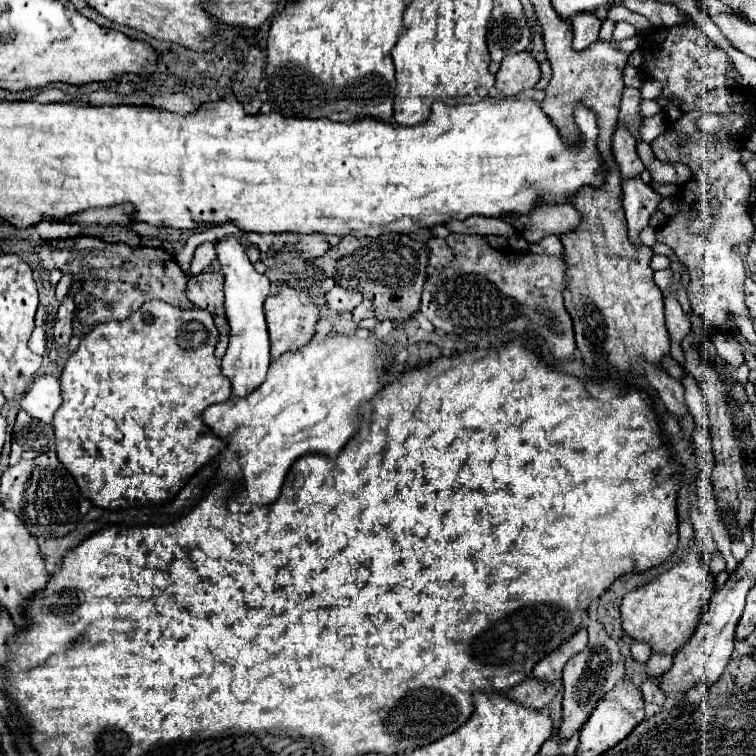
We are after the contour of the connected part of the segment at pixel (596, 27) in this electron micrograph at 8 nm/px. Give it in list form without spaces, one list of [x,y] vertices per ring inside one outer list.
[[[574,15],[570,25],[572,25],[572,33],[574,33],[574,39],[572,39],[574,51],[582,51],[590,43],[598,41],[602,21],[596,15]]]

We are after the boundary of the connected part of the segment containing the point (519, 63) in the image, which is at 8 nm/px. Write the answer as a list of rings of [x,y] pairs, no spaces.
[[[522,51],[502,59],[500,71],[496,73],[496,93],[500,95],[518,95],[524,89],[532,89],[540,79],[540,67],[530,53]]]

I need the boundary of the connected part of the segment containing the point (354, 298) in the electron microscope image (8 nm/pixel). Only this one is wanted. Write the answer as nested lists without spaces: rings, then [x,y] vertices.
[[[334,285],[326,293],[326,303],[328,303],[328,307],[332,307],[336,311],[352,311],[354,307],[358,307],[362,303],[362,293],[350,289],[350,287]]]

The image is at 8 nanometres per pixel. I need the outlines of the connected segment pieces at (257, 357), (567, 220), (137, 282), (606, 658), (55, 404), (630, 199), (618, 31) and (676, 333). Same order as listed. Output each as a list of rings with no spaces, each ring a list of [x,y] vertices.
[[[228,237],[216,243],[216,259],[220,261],[222,273],[226,277],[224,305],[226,319],[230,323],[230,345],[222,359],[222,373],[232,381],[232,393],[244,397],[266,379],[266,371],[270,365],[270,343],[264,319],[264,299],[270,295],[270,281],[266,275],[254,269],[236,237]]]
[[[540,205],[528,215],[510,215],[506,219],[528,243],[538,243],[546,235],[562,235],[580,225],[580,213],[570,205]]]
[[[78,235],[72,239],[46,241],[38,247],[38,257],[42,267],[60,269],[64,273],[72,273],[74,281],[82,281],[82,291],[76,293],[76,305],[80,305],[86,297],[94,301],[86,307],[78,309],[78,319],[88,325],[96,325],[112,319],[126,319],[132,311],[136,311],[144,301],[160,299],[164,303],[176,305],[180,309],[190,309],[192,303],[186,297],[188,277],[178,267],[174,257],[164,249],[154,247],[130,247],[126,243],[104,243],[98,237]]]
[[[590,613],[588,619],[588,645],[584,651],[580,651],[578,655],[574,655],[574,659],[568,659],[566,667],[564,667],[564,717],[562,717],[562,725],[560,725],[560,733],[562,737],[570,737],[574,735],[588,719],[588,715],[592,713],[594,705],[598,703],[598,699],[610,691],[622,677],[624,677],[624,657],[620,653],[618,641],[614,641],[602,623],[598,623],[598,619]]]
[[[42,375],[32,383],[28,393],[22,397],[20,407],[30,417],[42,423],[52,423],[52,417],[58,411],[60,403],[62,403],[62,397],[60,397],[58,379],[52,375]]]
[[[640,177],[628,179],[622,183],[622,207],[626,213],[628,223],[628,239],[634,245],[640,245],[640,233],[648,227],[650,215],[658,209],[660,201],[664,199],[660,193],[656,193],[650,185],[642,183]]]
[[[618,23],[616,29],[614,29],[614,39],[616,41],[624,41],[624,39],[630,39],[634,35],[636,35],[636,29],[630,23]]]
[[[674,291],[664,293],[664,303],[666,303],[666,327],[672,341],[672,357],[682,365],[684,357],[682,357],[680,341],[690,333],[690,319],[682,311],[682,305],[678,303]]]

